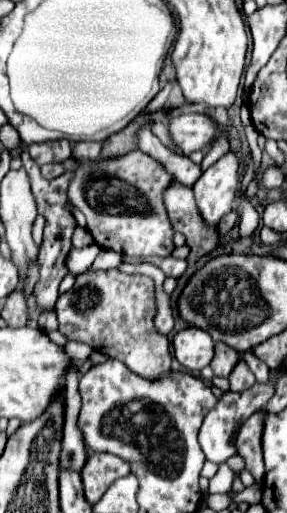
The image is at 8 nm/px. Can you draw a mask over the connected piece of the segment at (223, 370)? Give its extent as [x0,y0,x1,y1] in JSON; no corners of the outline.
[210,343,240,377]

